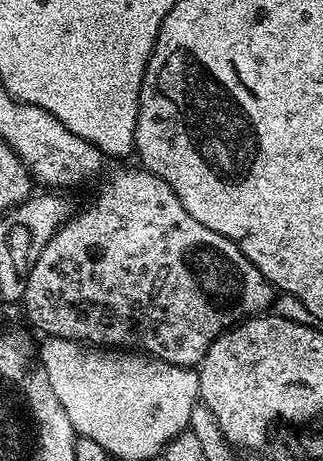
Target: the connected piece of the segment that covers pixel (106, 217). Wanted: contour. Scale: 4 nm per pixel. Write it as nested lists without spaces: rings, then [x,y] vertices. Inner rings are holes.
[[[142,168],[109,175],[100,184],[95,203],[80,214],[72,213],[45,244],[24,286],[23,310],[48,338],[138,352],[190,368],[198,367],[211,345],[226,330],[249,318],[249,312],[257,316],[261,306],[255,306],[253,296],[277,294],[233,240],[193,220],[173,188]]]

